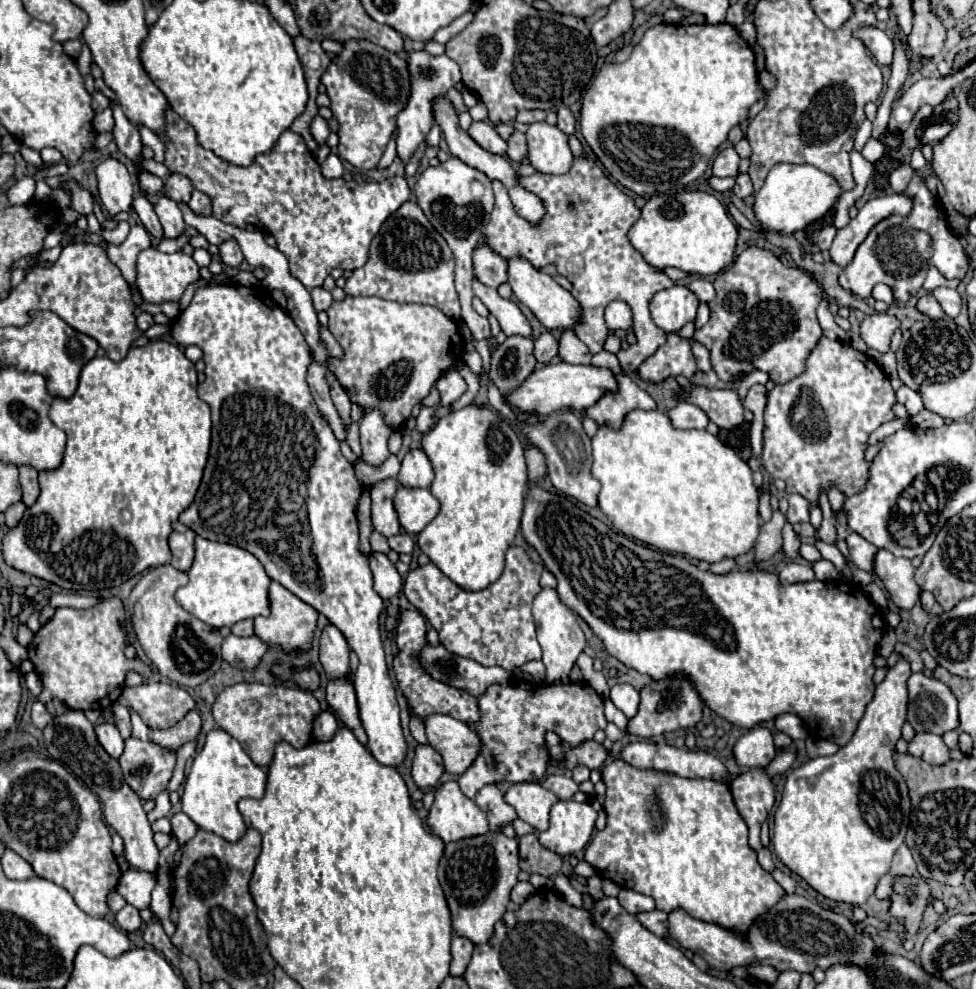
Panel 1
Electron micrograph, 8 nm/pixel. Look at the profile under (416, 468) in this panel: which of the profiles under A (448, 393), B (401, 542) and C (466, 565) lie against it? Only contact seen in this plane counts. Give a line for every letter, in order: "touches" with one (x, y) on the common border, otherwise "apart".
A: apart
B: apart
C: touches (431, 466)

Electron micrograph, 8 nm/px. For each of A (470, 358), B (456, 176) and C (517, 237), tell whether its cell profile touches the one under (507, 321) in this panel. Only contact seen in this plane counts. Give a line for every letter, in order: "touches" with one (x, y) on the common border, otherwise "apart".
A: apart
B: touches (471, 286)
C: apart

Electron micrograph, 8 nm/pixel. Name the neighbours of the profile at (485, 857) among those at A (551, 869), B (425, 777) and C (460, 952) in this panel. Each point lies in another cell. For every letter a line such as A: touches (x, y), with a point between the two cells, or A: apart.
A: touches (518, 854)
B: apart
C: touches (465, 939)

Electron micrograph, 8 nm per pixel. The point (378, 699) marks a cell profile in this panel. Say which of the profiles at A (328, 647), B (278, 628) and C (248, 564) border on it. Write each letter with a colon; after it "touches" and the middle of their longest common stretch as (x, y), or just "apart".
A: touches (342, 634)
B: touches (296, 595)
C: touches (239, 547)

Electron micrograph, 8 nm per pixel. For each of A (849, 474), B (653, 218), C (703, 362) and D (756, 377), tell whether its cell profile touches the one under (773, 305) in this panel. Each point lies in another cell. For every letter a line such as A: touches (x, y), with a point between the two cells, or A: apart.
A: touches (804, 364)
B: touches (728, 265)
C: touches (708, 352)
D: touches (754, 371)

